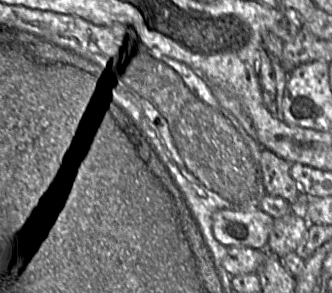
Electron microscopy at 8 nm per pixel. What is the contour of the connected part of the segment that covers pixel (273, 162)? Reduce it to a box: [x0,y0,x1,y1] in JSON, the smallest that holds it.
[260,148,301,206]

